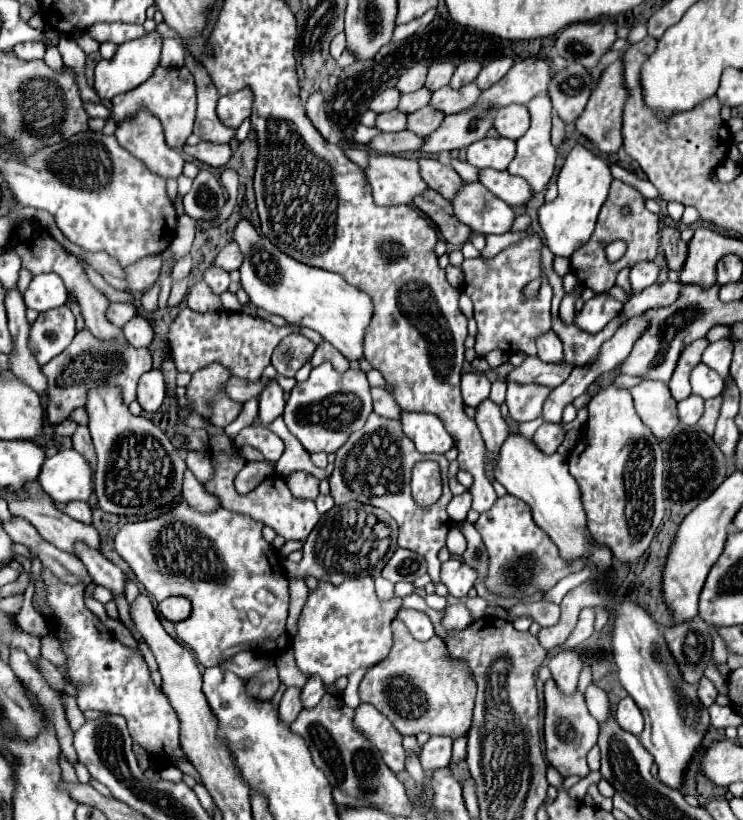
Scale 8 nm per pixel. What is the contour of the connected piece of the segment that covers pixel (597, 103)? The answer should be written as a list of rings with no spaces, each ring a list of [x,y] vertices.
[[[613,62],[601,76],[597,88],[593,90],[585,112],[577,118],[575,128],[587,140],[591,140],[601,154],[615,154],[621,148],[621,104],[625,104],[625,90],[621,88],[621,64]]]

